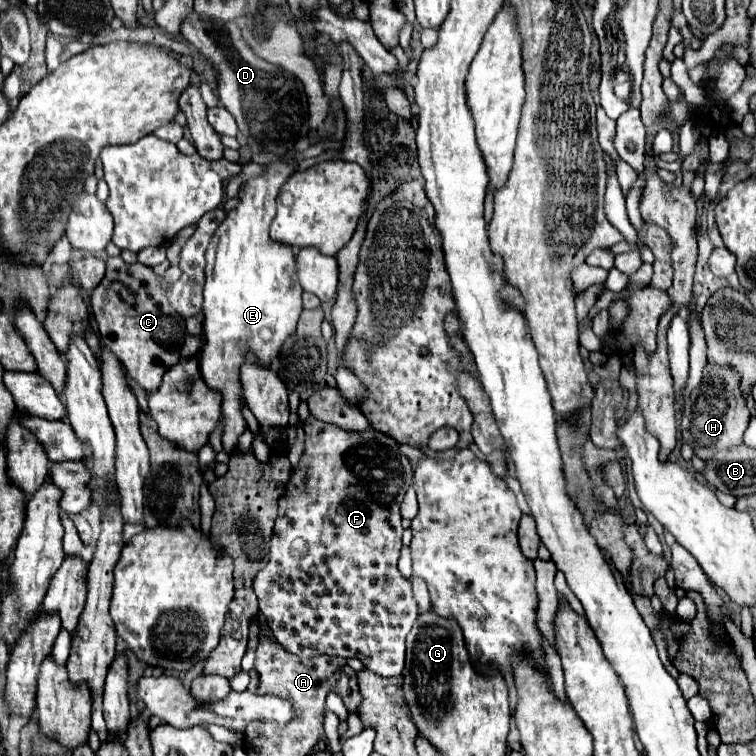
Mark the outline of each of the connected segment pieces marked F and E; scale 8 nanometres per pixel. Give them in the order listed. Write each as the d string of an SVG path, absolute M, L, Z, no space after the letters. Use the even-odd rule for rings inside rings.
M308 418L308 422L304 424L304 432L306 432L306 450L304 450L300 462L292 468L286 494L278 502L280 512L278 512L278 520L276 520L274 534L270 540L270 560L260 570L260 574L256 574L256 578L254 578L254 592L260 600L260 612L266 616L276 640L292 654L298 654L302 658L310 658L316 654L358 658L364 662L364 666L368 670L372 670L374 674L380 674L382 678L400 676L404 670L406 636L418 618L418 606L416 606L416 600L412 598L412 584L396 568L400 548L402 548L402 532L404 532L402 524L400 524L400 520L402 520L400 504L404 500L406 490L412 484L412 466L410 466L408 458L402 454L400 446L390 436L386 436L374 428L368 428L364 432L346 432L346 430L340 430L338 426Z
M294 162L268 164L260 178L250 178L240 204L226 214L226 220L218 226L218 252L216 266L206 278L204 286L204 346L198 354L198 364L204 382L222 394L222 446L228 454L236 450L238 436L248 430L248 422L242 414L244 390L240 386L240 362L244 360L244 350L252 350L264 366L270 366L278 358L284 340L296 332L296 322L302 314L302 288L296 280L296 258L290 246L282 246L268 236L272 218L276 214L276 196L294 172Z

